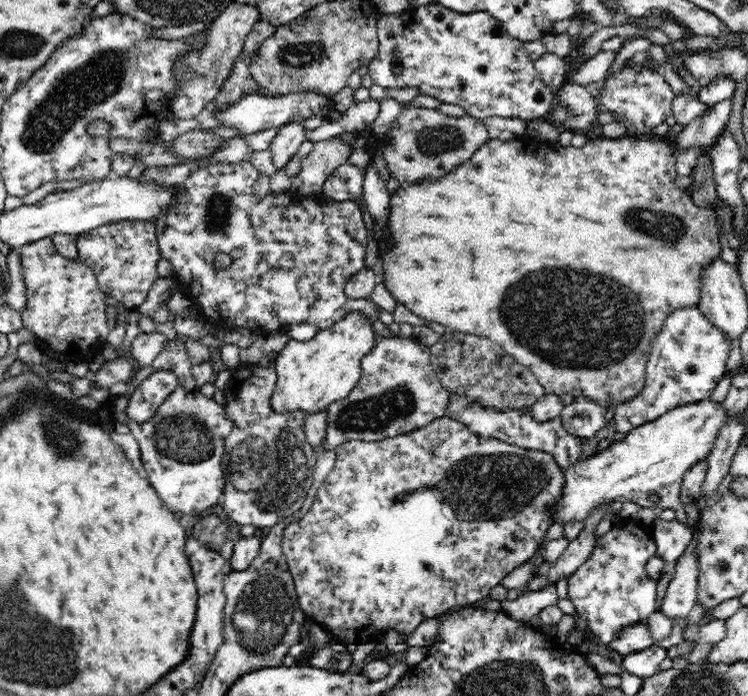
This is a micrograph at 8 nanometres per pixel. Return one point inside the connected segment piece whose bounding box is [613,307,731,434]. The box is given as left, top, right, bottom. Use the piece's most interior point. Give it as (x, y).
(688, 356)

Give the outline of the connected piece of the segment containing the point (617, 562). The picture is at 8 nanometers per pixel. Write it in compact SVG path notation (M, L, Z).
M616 519L613 528L598 538L596 548L590 558L568 578L567 598L576 607L578 618L583 628L593 634L604 645L610 645L622 632L637 623L645 622L656 610L657 581L648 578L646 564L657 556L657 547L653 540L652 524L644 525L636 520Z

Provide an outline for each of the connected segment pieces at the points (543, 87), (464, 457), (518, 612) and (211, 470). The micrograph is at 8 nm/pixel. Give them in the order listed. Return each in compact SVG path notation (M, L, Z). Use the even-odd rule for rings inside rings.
M427 4L419 7L407 9L402 15L382 15L377 17L377 38L379 39L379 52L377 56L365 67L373 79L374 85L384 89L406 89L417 88L419 95L431 96L437 98L444 104L459 104L466 110L467 114L477 118L490 118L490 116L500 116L502 118L519 118L527 122L533 119L542 119L542 116L550 114L552 108L556 106L556 90L548 87L539 77L534 67L535 62L529 58L525 50L525 42L517 40L516 37L510 37L500 20L493 18L486 12L472 12L471 14L458 13L451 8L446 8L438 4Z
M446 415L409 435L378 442L347 440L339 444L334 452L337 453L337 459L333 470L318 488L314 503L304 518L292 522L285 529L282 548L289 572L294 577L300 610L305 612L307 620L320 623L331 633L332 643L342 643L350 648L374 642L381 631L394 630L402 635L412 635L422 620L439 618L488 596L490 590L498 586L509 573L535 558L544 536L556 519L561 500L565 498L565 469L557 464L553 453L542 449L525 449L497 437L483 437L474 433L469 425Z
M550 583L540 590L521 593L515 600L504 599L500 604L502 612L508 617L527 624L529 618L538 615L544 607L554 606L557 602L556 585Z
M166 341L164 350L152 361L143 364L128 383L128 390L115 395L115 418L117 423L126 425L140 445L140 455L150 484L156 488L162 503L174 514L198 516L208 508L220 505L220 496L225 492L225 471L223 454L225 440L233 430L225 407L200 393L192 373L193 365L188 359L184 343ZM158 370L169 370L176 376L176 390L158 406L156 414L146 422L136 422L127 415L129 398L134 390L150 374Z

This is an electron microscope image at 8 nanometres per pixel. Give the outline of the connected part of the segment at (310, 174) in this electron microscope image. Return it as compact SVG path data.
M336 136L315 142L312 152L302 160L298 176L292 178L290 191L300 195L322 193L324 182L336 168L346 164L350 154L350 144Z

